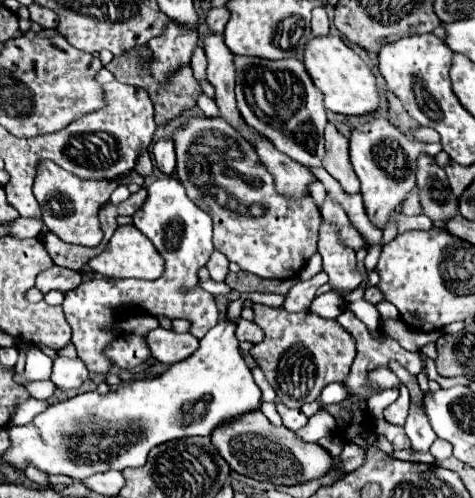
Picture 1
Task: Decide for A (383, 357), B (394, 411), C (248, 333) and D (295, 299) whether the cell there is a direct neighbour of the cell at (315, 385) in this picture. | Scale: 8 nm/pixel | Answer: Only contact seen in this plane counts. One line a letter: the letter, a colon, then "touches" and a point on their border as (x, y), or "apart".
A: touches (354, 344)
B: apart
C: touches (261, 329)
D: touches (294, 312)

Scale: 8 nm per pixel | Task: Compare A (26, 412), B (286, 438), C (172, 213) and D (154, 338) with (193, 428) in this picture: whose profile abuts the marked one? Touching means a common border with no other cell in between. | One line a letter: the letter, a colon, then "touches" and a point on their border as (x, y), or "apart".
A: touches (30, 421)
B: touches (230, 417)
C: touches (209, 329)
D: touches (189, 354)

